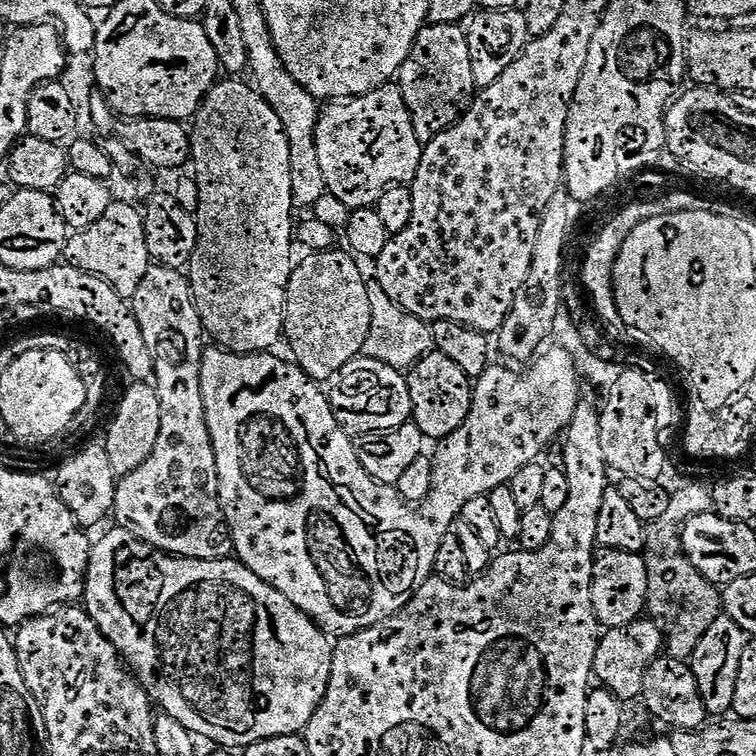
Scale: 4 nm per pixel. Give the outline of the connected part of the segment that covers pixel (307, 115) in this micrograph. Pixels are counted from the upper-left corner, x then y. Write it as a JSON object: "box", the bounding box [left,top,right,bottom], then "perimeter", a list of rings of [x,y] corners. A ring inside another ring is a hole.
{"box":[248,54,328,209],"perimeter":[[[275,54],[269,56],[249,55],[248,67],[254,87],[266,103],[282,118],[286,138],[290,142],[290,182],[292,183],[292,202],[297,209],[312,208],[320,199],[325,199],[328,187],[322,178],[322,165],[318,162],[316,145],[316,123],[322,108],[317,100],[286,70],[286,62]]]}

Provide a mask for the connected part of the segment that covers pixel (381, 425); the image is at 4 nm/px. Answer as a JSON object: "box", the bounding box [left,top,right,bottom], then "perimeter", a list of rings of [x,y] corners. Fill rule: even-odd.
{"box":[331,355,412,434],"perimeter":[[[361,355],[348,363],[347,368],[338,377],[340,389],[331,393],[332,409],[336,411],[336,417],[341,426],[352,434],[367,434],[370,432],[389,432],[395,428],[401,428],[403,424],[412,420],[412,399],[408,389],[407,375],[401,369],[391,368],[382,362]]]}

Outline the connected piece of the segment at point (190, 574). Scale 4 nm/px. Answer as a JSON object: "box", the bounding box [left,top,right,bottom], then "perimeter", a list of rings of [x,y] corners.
{"box":[82,526,333,750],"perimeter":[[[116,526],[113,529],[113,532],[106,533],[100,541],[92,544],[92,557],[88,560],[82,604],[101,634],[114,645],[116,651],[126,661],[127,667],[140,681],[144,691],[159,707],[160,704],[164,707],[161,708],[163,715],[182,722],[182,726],[186,726],[186,730],[197,738],[205,736],[206,739],[213,740],[224,748],[237,748],[237,750],[246,749],[254,742],[262,742],[266,738],[303,733],[317,706],[324,701],[332,673],[333,645],[322,629],[303,610],[294,606],[294,602],[287,600],[276,588],[271,588],[265,580],[258,578],[258,574],[251,572],[247,566],[240,563],[239,559],[185,560],[161,552],[159,548],[154,548],[145,540],[130,534],[125,528]]]}

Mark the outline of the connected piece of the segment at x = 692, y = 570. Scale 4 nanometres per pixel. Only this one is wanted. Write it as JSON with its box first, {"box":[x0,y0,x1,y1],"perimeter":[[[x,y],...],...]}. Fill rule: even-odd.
{"box":[646,527,722,658],"perimeter":[[[659,527],[648,528],[646,608],[657,621],[666,625],[666,648],[669,655],[674,658],[688,658],[692,651],[695,653],[701,647],[702,641],[717,623],[722,612],[722,600],[713,584],[684,555],[677,533],[659,532],[656,528]]]}

